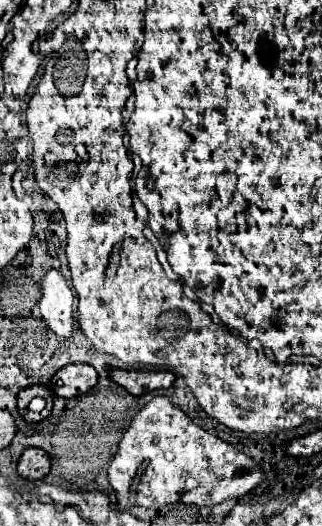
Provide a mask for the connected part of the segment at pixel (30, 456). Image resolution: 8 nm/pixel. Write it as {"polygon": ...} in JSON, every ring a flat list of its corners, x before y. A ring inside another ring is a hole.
{"polygon":[[25,449,17,463,17,473,29,481,43,479,49,473,49,455,43,449]]}

